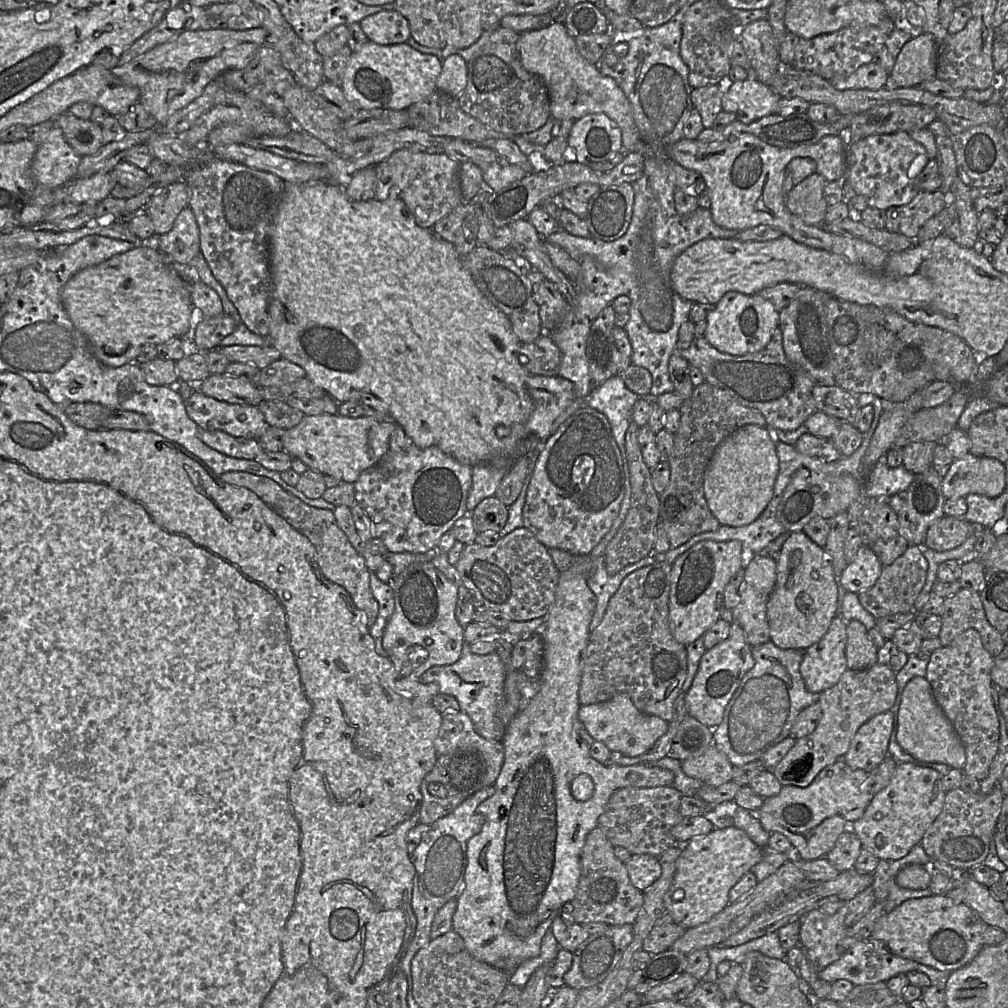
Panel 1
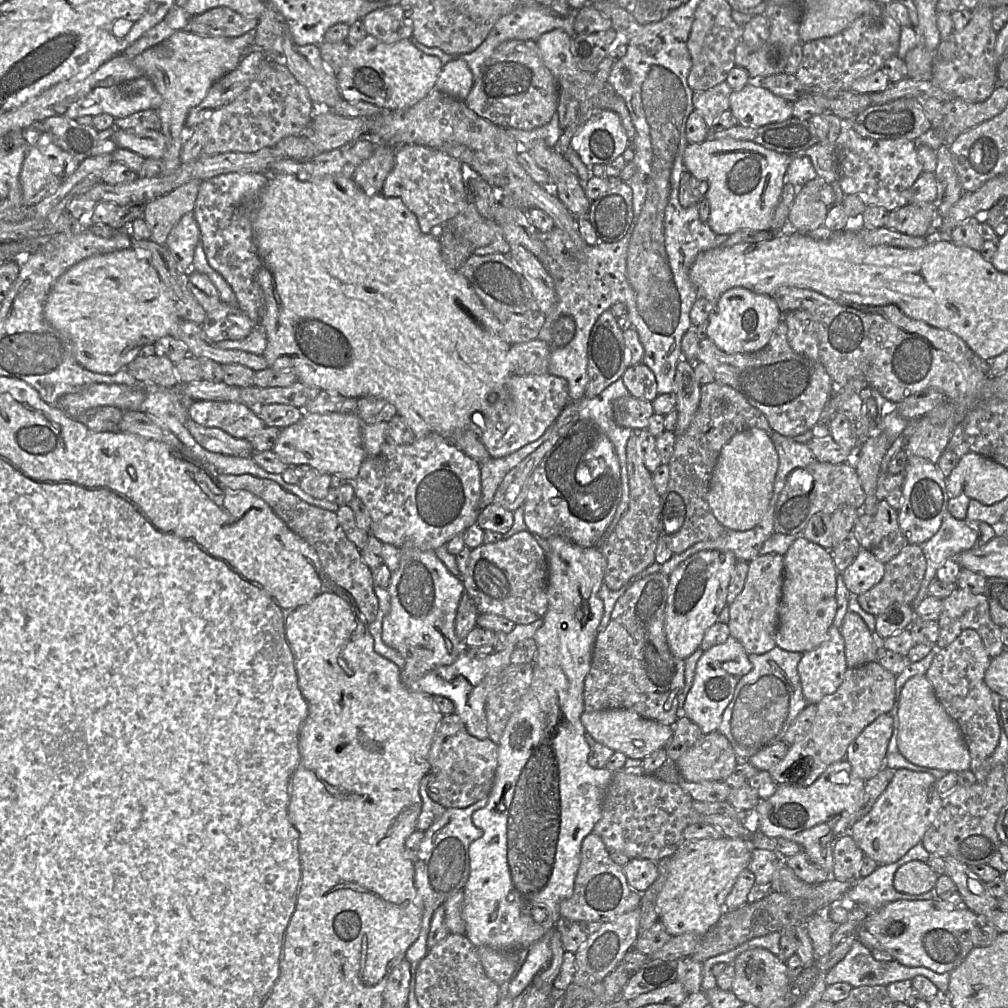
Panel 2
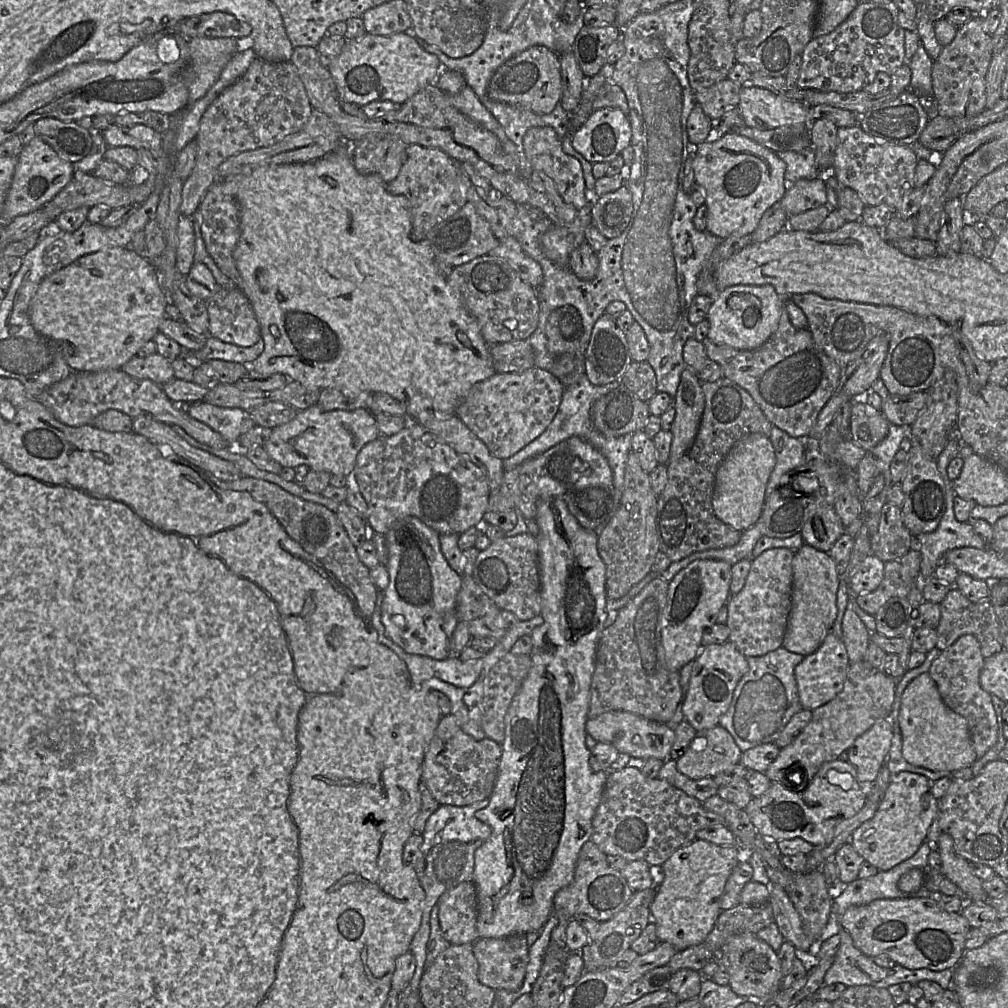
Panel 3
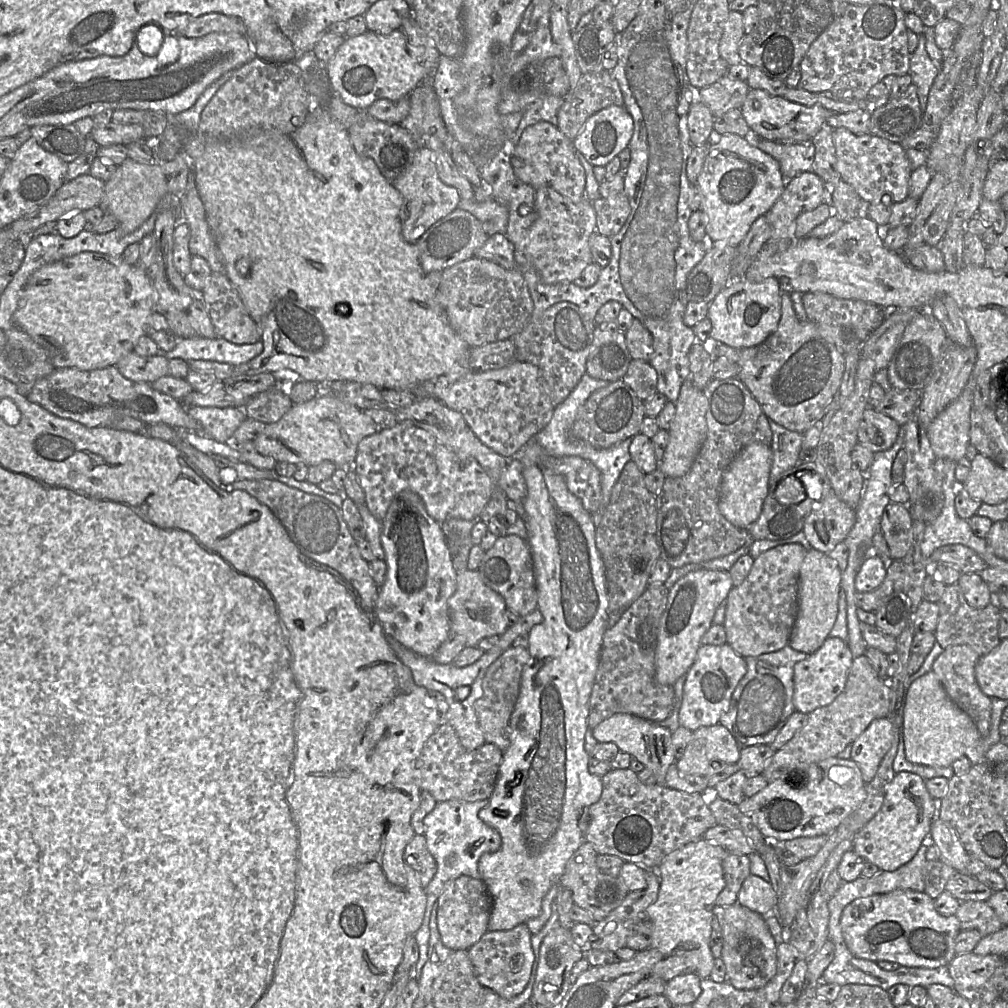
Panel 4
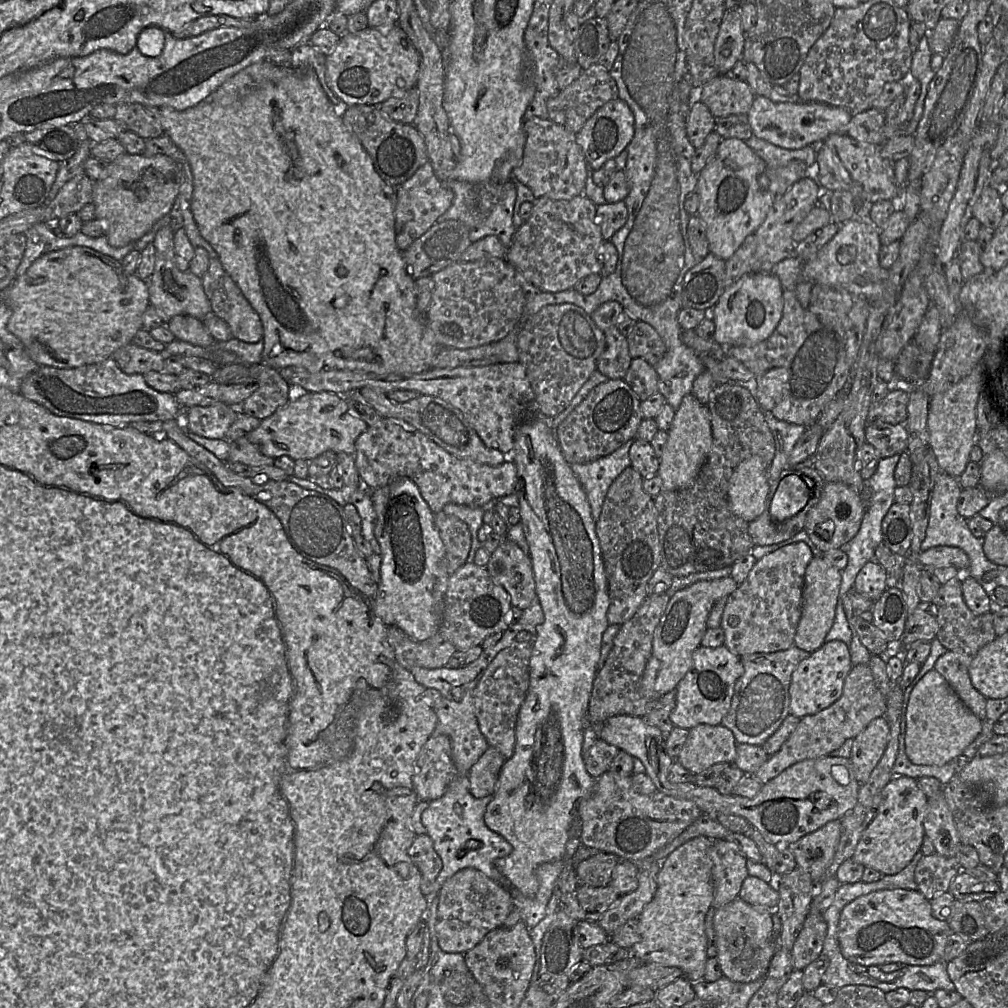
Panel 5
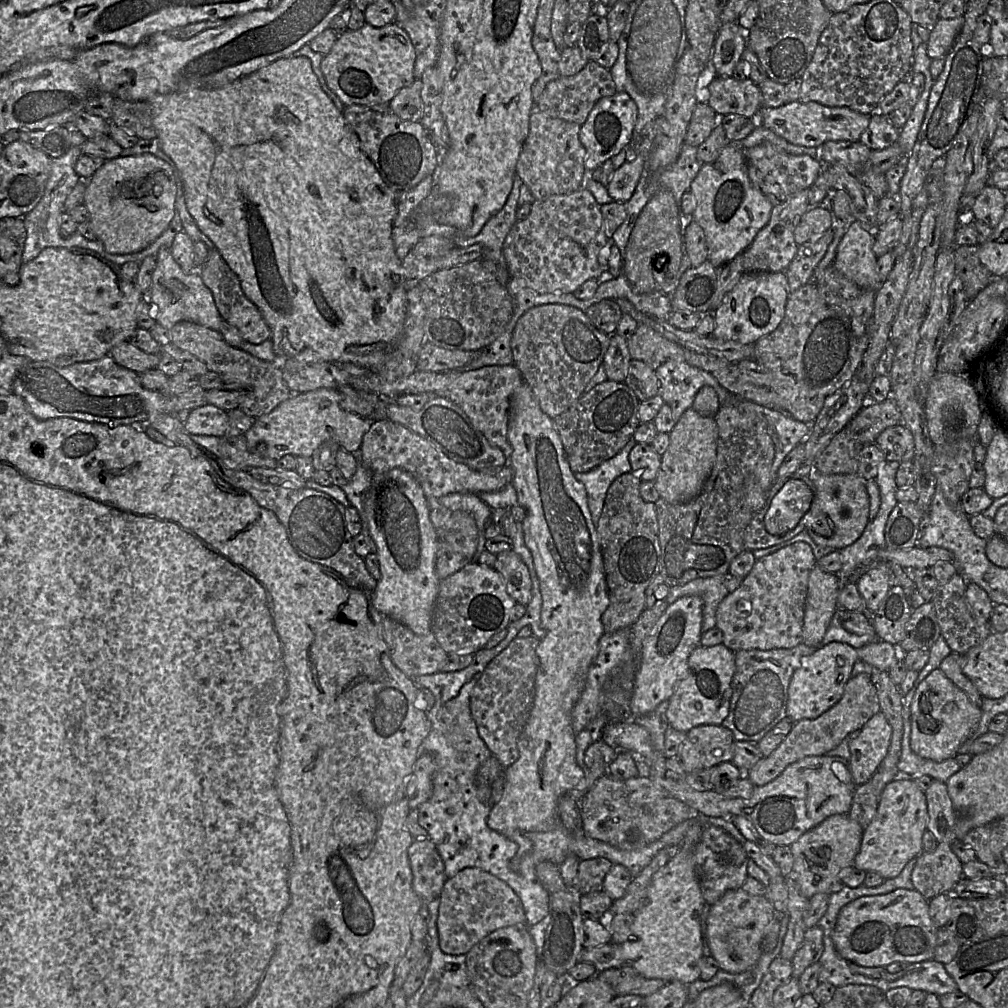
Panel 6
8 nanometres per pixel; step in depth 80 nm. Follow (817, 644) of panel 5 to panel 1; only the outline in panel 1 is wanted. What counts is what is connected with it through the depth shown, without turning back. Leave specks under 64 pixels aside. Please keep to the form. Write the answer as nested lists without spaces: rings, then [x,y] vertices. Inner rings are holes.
[[[804,531],[788,534],[776,556],[776,563],[776,583],[766,609],[770,640],[782,649],[806,650],[826,634],[833,618],[837,615],[837,576],[824,549],[814,543]]]

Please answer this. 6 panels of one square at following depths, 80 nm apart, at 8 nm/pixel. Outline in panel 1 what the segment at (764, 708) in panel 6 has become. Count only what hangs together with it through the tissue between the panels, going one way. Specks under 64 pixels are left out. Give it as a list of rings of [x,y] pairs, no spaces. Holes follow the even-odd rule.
[[[771,640],[752,647],[754,666],[746,672],[728,702],[722,722],[713,729],[716,747],[734,767],[760,760],[763,754],[790,735],[798,714],[818,702],[820,693],[809,692],[800,673],[804,650],[782,649]]]

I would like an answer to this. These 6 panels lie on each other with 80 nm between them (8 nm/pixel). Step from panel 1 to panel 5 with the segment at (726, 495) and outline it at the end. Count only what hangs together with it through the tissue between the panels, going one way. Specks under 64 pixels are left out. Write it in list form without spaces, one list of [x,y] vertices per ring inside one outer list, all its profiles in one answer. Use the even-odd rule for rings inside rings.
[[[751,456],[735,468],[729,479],[729,507],[749,523],[763,512],[768,492],[767,465],[761,457]]]

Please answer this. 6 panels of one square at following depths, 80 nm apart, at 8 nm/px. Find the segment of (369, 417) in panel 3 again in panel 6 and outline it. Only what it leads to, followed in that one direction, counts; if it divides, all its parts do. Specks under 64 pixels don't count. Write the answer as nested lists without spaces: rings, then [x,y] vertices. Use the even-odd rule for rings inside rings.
[[[321,388],[292,394],[270,413],[257,417],[244,436],[251,452],[274,460],[285,455],[312,457],[316,449],[329,440],[337,442],[342,449],[356,455],[371,421],[343,410],[338,389]]]

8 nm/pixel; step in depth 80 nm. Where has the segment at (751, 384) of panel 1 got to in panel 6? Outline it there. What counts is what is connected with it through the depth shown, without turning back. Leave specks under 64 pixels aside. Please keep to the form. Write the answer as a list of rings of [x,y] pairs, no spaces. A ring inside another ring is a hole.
[[[807,283],[806,285],[801,286],[797,290],[789,292],[783,319],[774,331],[762,337],[761,339],[758,339],[754,343],[753,359],[765,366],[771,373],[772,381],[768,388],[776,392],[780,397],[782,397],[781,410],[778,411],[787,413],[788,415],[790,415],[798,421],[811,424],[822,410],[825,400],[830,395],[834,394],[838,389],[842,388],[844,384],[854,376],[862,361],[863,355],[868,347],[868,342],[869,339],[867,333],[862,337],[856,336],[851,328],[850,317],[840,308],[832,308],[831,306],[829,306],[821,297],[817,285],[815,283]]]

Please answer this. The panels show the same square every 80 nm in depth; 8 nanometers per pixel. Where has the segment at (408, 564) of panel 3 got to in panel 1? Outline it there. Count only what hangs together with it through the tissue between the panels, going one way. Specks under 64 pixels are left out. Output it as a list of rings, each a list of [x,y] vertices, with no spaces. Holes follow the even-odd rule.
[[[415,562],[393,577],[395,610],[390,617],[382,645],[393,664],[393,688],[416,703],[431,703],[439,692],[437,683],[422,683],[420,677],[433,666],[455,663],[462,654],[464,628],[456,618],[458,584],[429,562]]]

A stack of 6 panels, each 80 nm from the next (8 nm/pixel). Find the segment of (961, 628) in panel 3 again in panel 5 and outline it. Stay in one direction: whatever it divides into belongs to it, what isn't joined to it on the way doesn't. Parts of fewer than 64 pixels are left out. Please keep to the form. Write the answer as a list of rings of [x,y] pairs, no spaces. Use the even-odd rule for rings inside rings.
[[[961,577],[951,579],[942,585],[932,603],[938,623],[936,639],[947,651],[964,652],[974,656],[982,647],[997,637],[993,625],[993,612],[977,615],[966,605],[962,593]]]

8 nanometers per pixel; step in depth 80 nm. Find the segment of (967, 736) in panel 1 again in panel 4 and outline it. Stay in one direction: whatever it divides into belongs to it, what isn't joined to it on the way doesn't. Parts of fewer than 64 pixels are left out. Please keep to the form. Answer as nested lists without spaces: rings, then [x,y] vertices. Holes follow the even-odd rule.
[[[956,645],[946,648],[934,661],[932,671],[937,675],[949,698],[976,724],[980,736],[988,736],[991,726],[992,704],[991,698],[980,689],[976,676],[975,667],[979,655],[967,645]]]

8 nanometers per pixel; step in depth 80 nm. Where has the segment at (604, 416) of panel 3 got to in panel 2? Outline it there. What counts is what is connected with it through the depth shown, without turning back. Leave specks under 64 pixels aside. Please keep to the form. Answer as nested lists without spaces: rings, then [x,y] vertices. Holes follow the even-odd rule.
[[[632,395],[618,398],[613,404],[613,418],[617,425],[633,430],[647,429],[653,415],[652,401]]]

